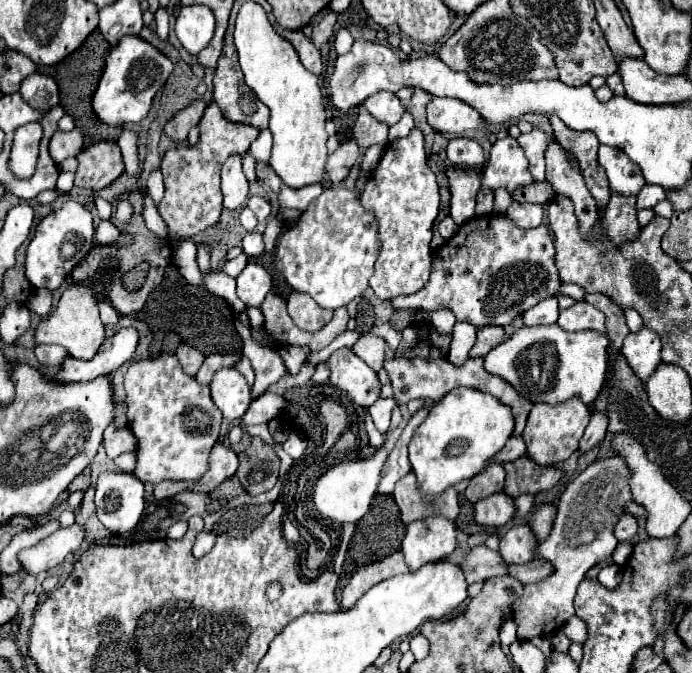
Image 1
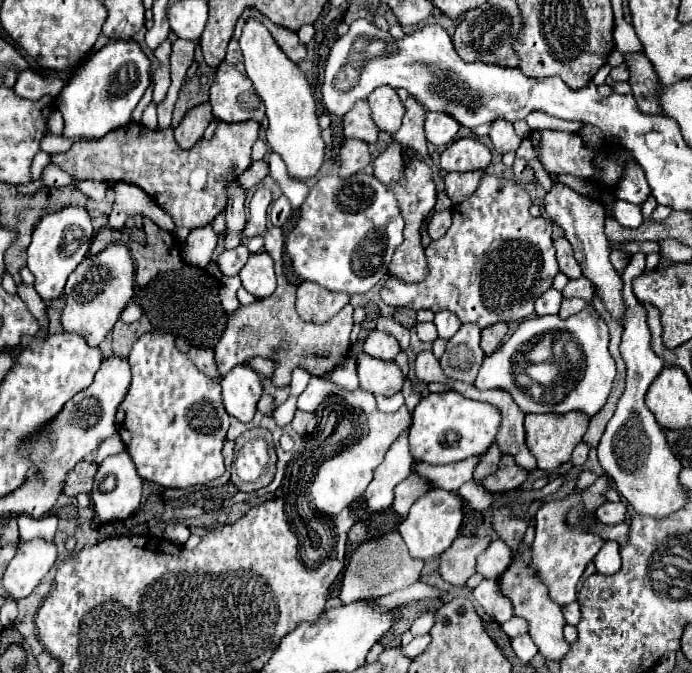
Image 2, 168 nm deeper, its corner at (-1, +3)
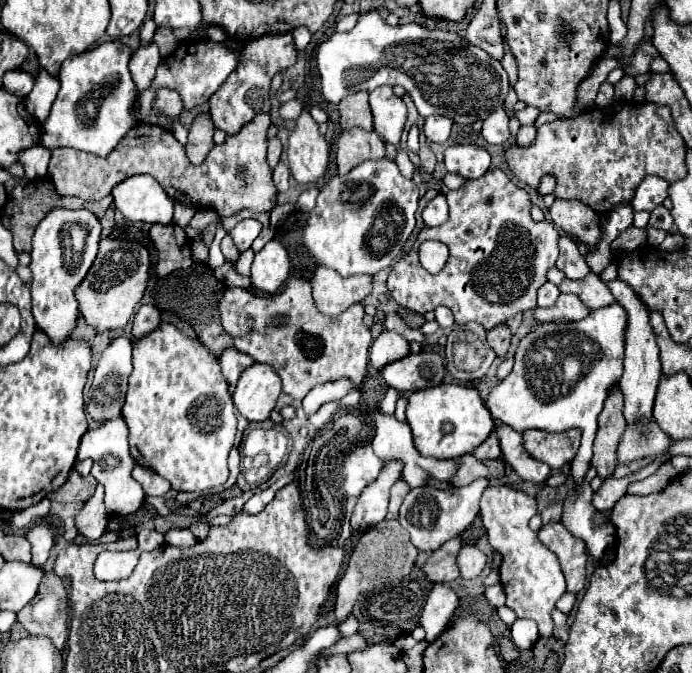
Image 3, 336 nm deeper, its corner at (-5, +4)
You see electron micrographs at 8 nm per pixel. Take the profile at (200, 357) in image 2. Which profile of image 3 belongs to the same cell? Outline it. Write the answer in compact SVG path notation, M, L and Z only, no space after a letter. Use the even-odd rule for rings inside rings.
M229 347L221 353L219 357L219 363L221 363L221 369L223 369L223 377L227 379L229 385L235 385L241 377L241 373L251 367L255 361L253 357L245 355L245 353L239 353L235 347Z

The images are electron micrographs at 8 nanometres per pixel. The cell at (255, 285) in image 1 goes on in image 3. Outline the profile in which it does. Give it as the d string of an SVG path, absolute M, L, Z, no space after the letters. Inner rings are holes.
M273 239L255 255L251 265L251 283L265 293L275 293L285 283L289 273L289 253L277 239Z

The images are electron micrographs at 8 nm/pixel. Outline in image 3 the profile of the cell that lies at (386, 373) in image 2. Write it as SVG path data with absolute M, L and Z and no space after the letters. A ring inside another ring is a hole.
M421 351L389 363L381 369L381 375L389 387L407 393L439 385L447 375L447 367L445 359L439 353Z

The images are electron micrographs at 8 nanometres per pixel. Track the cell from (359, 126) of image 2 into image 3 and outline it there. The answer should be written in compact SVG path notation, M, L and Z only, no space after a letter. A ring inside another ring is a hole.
M365 91L347 95L339 103L339 123L343 129L351 129L351 127L363 127L367 131L373 129L373 115Z

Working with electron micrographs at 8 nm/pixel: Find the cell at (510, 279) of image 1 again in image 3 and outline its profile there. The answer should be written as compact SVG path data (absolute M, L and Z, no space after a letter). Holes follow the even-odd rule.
M489 169L483 177L465 181L461 189L447 191L449 219L439 227L425 227L417 235L409 255L403 255L389 273L387 289L389 295L403 307L409 307L421 315L435 311L439 305L445 305L453 311L455 321L465 325L469 321L481 323L487 331L499 323L505 323L509 317L531 311L537 307L537 289L547 281L547 271L555 267L559 257L559 231L553 223L541 221L535 223L529 215L531 201L525 189L519 189L501 169ZM427 239L441 239L449 247L449 259L439 273L429 273L421 267L417 249Z

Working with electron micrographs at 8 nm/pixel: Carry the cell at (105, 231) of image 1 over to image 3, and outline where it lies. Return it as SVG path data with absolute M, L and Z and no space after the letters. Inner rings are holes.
M137 175L121 181L113 189L115 207L131 223L161 223L173 221L173 201L163 187L149 175Z

